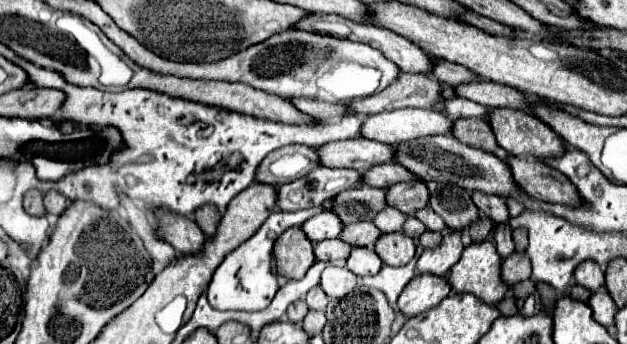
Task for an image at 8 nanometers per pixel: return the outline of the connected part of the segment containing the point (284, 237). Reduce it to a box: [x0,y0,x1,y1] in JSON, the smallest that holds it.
[274,227,316,279]

